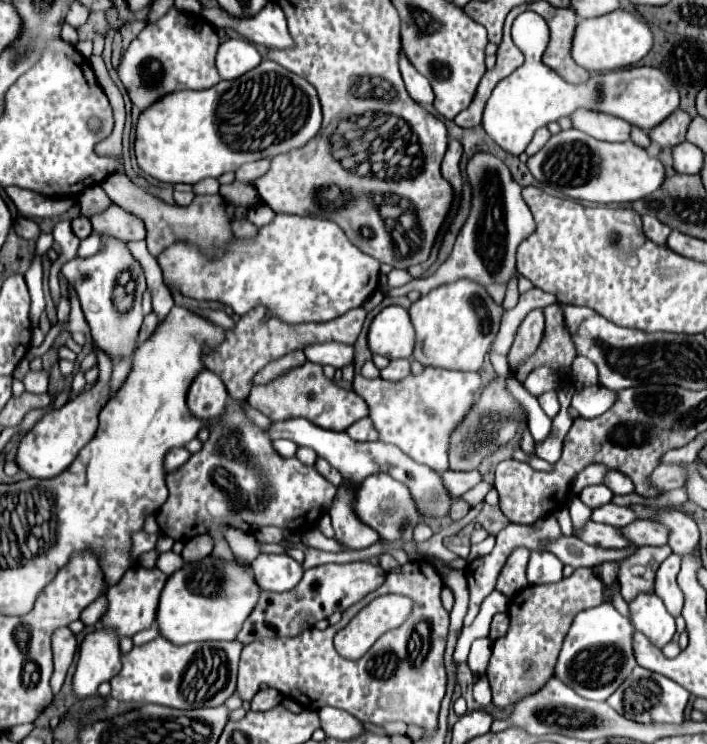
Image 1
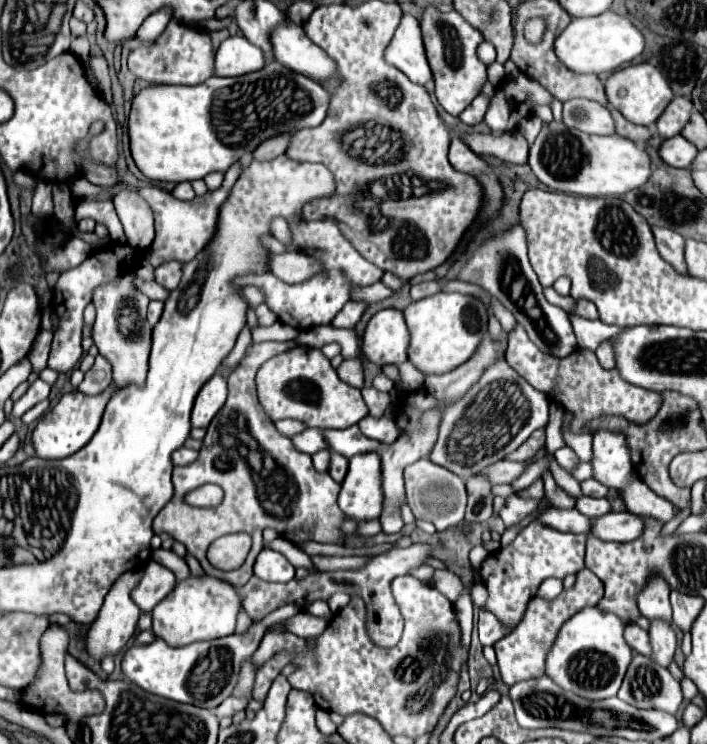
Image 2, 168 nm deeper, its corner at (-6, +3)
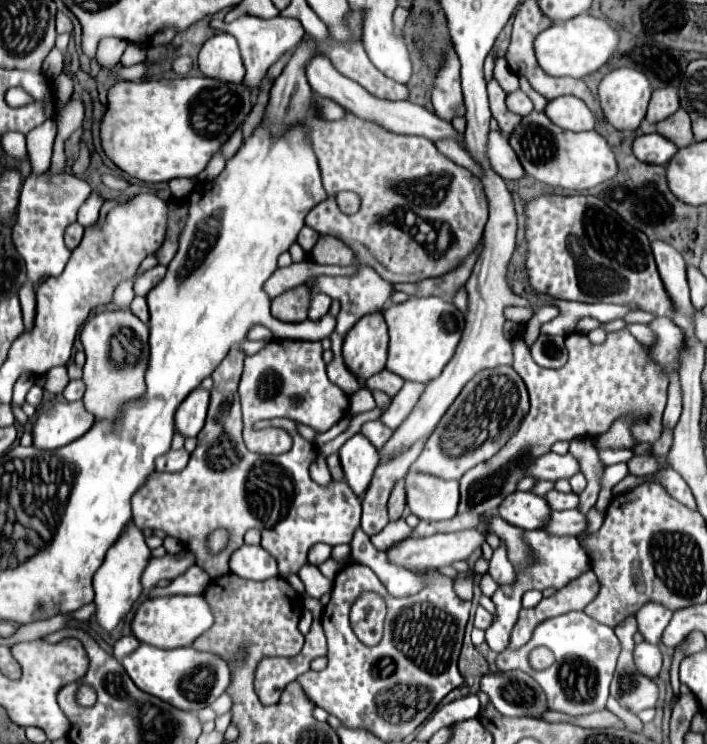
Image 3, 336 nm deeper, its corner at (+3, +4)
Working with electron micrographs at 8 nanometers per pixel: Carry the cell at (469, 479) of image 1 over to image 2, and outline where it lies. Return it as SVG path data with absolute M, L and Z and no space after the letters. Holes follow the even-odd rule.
M501 460L495 462L491 466L487 466L485 470L481 470L481 474L491 482L491 484L509 484L511 480L515 480L527 464L523 462L509 462L509 460Z

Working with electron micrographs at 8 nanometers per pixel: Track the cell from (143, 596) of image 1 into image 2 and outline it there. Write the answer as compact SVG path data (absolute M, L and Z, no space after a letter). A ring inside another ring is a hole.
M149 562L141 576L141 582L131 592L131 600L141 608L141 612L149 614L173 590L173 586L173 572L157 562Z

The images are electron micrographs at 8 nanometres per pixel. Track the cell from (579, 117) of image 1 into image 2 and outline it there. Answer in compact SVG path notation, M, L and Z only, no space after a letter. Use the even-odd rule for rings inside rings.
M567 100L563 104L563 122L565 126L583 130L587 134L615 134L615 120L611 112L603 104L593 100Z

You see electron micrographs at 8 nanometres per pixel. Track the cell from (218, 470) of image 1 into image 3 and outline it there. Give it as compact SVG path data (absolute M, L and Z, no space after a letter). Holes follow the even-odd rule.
M232 347L214 369L206 425L198 433L198 447L190 455L190 463L178 473L150 473L132 497L132 519L140 529L162 529L166 535L176 537L196 555L196 563L212 579L230 571L230 555L244 544L246 531L256 527L262 533L262 547L278 563L280 577L288 577L300 571L306 563L306 553L314 543L350 543L354 531L360 527L362 507L360 497L354 495L346 481L332 481L328 487L312 481L308 469L316 459L318 449L298 433L294 419L282 417L254 425L256 429L286 429L294 439L294 447L288 453L258 455L246 449L242 441L244 425L238 399L238 381L242 375L244 357L246 355L238 347ZM220 527L230 533L226 549L220 553L210 553L206 549L206 539Z

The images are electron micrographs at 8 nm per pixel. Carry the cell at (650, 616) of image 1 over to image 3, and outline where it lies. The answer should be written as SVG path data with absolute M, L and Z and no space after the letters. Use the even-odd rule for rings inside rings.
M646 641L636 645L634 649L634 665L640 675L654 679L662 669L662 653L656 645L648 645Z

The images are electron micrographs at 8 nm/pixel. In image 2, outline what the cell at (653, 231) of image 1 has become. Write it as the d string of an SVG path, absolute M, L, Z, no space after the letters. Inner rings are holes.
M653 226L653 236L657 242L659 254L669 264L673 264L675 270L679 270L681 274L687 274L687 266L685 266L685 258L683 258L685 238L681 234L677 234L675 230L669 230L665 226Z

